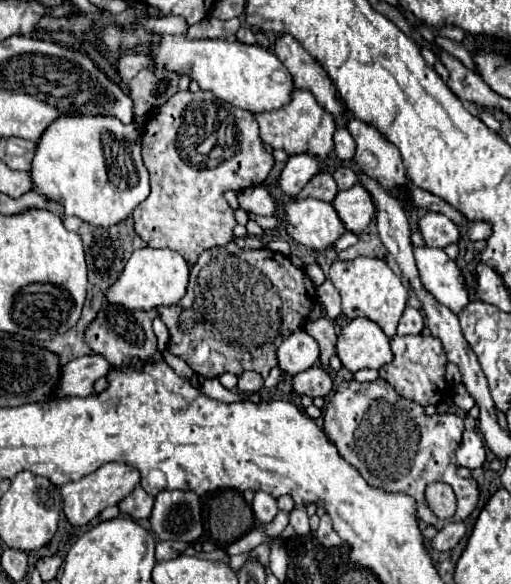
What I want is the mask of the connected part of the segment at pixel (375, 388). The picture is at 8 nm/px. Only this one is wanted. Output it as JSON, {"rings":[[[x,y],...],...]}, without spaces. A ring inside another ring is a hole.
{"rings":[[[377,379],[373,383],[339,383],[325,407],[323,419],[323,431],[337,445],[341,457],[357,467],[369,485],[413,495],[417,499],[417,515],[427,525],[443,529],[447,523],[467,519],[477,507],[477,481],[457,475],[455,451],[465,431],[459,415],[427,415],[419,403],[397,395],[397,391],[385,379]],[[435,481],[451,485],[457,495],[457,513],[451,519],[435,517],[425,501],[425,489]]]}

